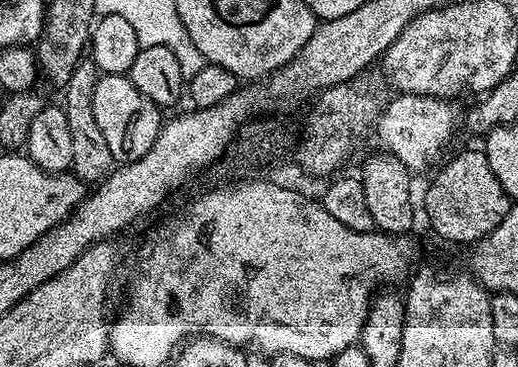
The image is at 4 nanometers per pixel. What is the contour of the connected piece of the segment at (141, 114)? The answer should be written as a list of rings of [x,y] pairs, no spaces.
[[[99,74],[92,109],[96,116],[96,125],[100,125],[100,133],[104,133],[108,149],[112,149],[112,157],[118,165],[144,157],[144,153],[148,153],[148,149],[152,149],[155,144],[164,122],[163,108],[148,101],[126,75]]]

